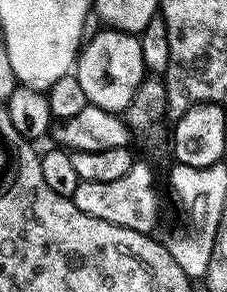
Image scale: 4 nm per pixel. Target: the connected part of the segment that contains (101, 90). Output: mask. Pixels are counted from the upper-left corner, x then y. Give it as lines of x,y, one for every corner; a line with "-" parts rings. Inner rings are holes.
101,31
92,43
81,48
76,62
76,72
89,104
100,107
108,113
121,114
132,103
146,73
138,37
133,33

